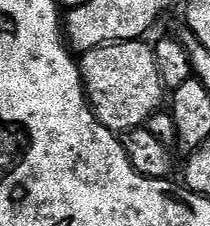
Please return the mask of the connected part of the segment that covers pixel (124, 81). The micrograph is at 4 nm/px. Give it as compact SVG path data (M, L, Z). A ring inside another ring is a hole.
M144 40L115 42L94 48L78 58L84 97L97 120L117 136L151 123L152 113L166 102L166 91L158 76L158 64L154 64L152 46L146 43Z

